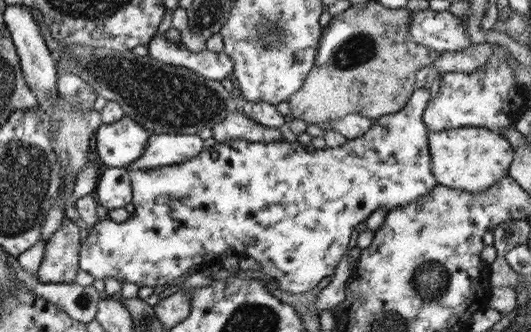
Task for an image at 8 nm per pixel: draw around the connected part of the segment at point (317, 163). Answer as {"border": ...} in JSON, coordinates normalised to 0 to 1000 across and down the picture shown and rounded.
{"border":[[[808,268],[780,271],[770,304],[750,337],[733,346],[714,349],[699,364],[697,383],[680,410],[652,428],[635,446],[616,446],[576,455],[559,428],[499,425],[469,428],[463,422],[429,422],[426,428],[405,431],[395,443],[380,449],[365,476],[348,482],[335,494],[322,494],[282,509],[249,509],[241,515],[247,548],[247,611],[252,633],[245,651],[230,669],[217,672],[200,657],[185,657],[185,669],[166,690],[166,708],[149,747],[147,804],[156,819],[169,825],[177,840],[215,837],[217,843],[237,846],[237,852],[266,861],[311,864],[315,852],[341,825],[373,810],[377,798],[395,798],[412,804],[414,771],[422,759],[435,759],[448,777],[475,777],[490,795],[492,819],[501,828],[503,843],[516,852],[527,873],[546,886],[569,886],[593,867],[595,855],[612,834],[623,834],[633,810],[637,786],[652,759],[652,744],[665,735],[667,681],[685,669],[695,645],[708,627],[750,627],[757,614],[776,611],[793,590],[808,584],[810,572],[821,560],[821,539],[810,512],[808,449],[804,440],[804,386],[795,370],[793,349],[808,295]]]}

